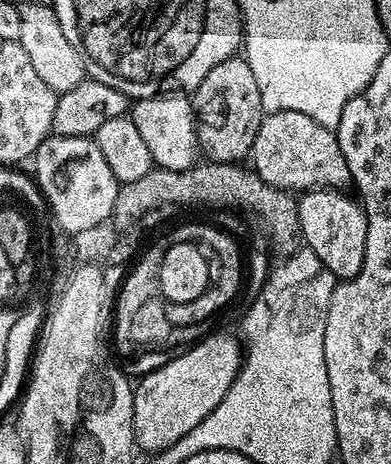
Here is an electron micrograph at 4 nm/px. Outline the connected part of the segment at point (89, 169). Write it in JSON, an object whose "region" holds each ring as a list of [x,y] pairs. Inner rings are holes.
{"region":[[[50,134],[32,156],[32,163],[37,170],[35,182],[48,203],[52,222],[57,222],[63,230],[77,237],[87,229],[102,226],[112,216],[119,184],[115,173],[111,173],[111,165],[99,153],[96,138]]]}

